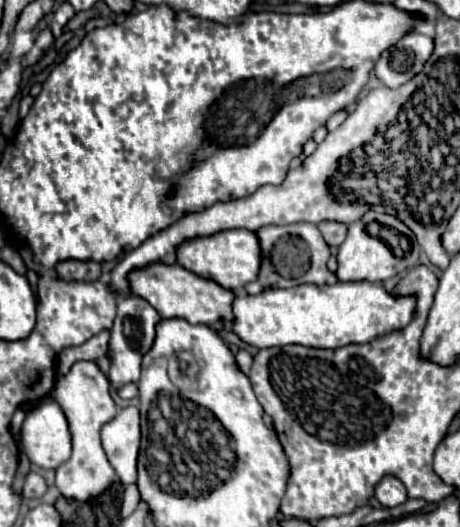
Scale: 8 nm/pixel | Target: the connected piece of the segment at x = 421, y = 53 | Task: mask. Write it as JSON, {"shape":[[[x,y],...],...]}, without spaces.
{"shape":[[[408,33],[392,49],[380,55],[374,73],[386,87],[396,89],[422,71],[424,63],[432,55],[432,49],[434,41],[430,37]]]}

